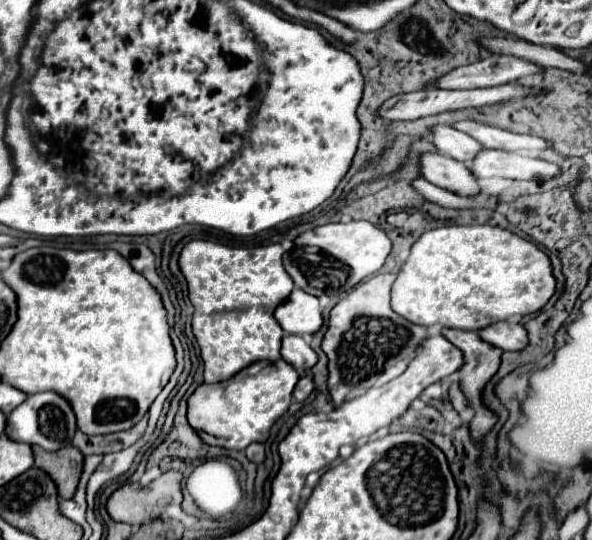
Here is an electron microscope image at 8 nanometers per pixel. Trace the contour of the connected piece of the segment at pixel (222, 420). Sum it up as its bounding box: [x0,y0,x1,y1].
[187,358,301,450]

